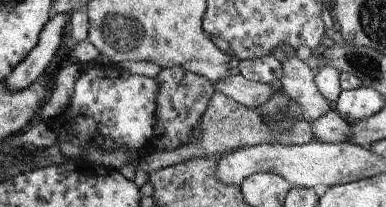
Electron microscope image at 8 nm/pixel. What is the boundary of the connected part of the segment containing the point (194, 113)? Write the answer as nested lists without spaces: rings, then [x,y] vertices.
[[[184,67],[162,69],[156,77],[159,80],[159,93],[156,97],[157,109],[155,129],[148,144],[143,146],[145,155],[174,150],[188,142],[193,128],[201,122],[209,100],[216,92],[214,83],[205,76],[186,70]]]

